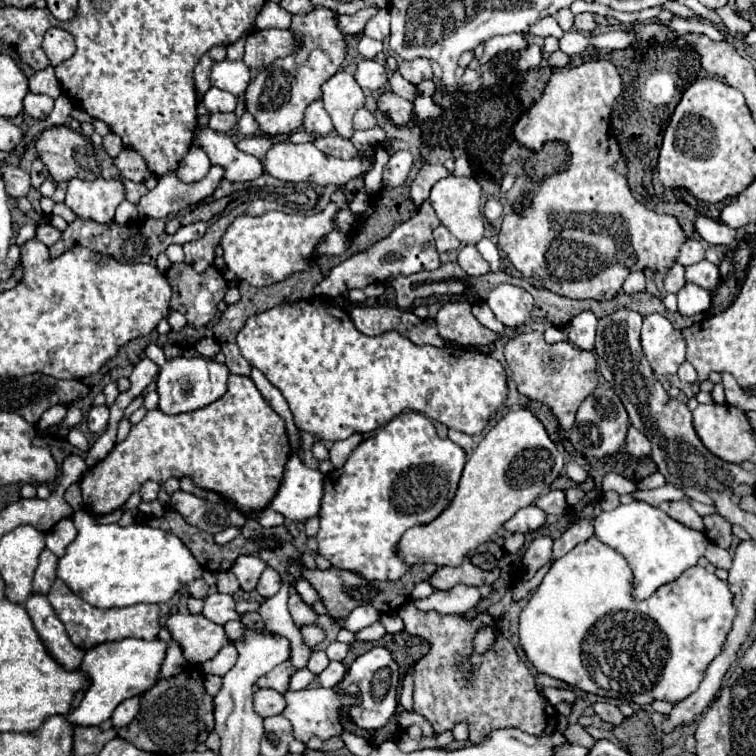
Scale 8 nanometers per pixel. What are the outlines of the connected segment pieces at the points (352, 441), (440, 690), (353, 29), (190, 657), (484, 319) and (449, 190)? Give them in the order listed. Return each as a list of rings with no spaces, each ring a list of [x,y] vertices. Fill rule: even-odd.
[[[353,434],[353,436],[345,438],[345,440],[335,442],[335,444],[333,444],[333,448],[329,450],[329,460],[333,462],[333,466],[335,466],[335,468],[341,468],[341,466],[345,464],[347,456],[351,454],[351,450],[353,450],[353,448],[357,448],[357,446],[361,444],[361,440],[363,440],[363,436],[361,436],[361,434]]]
[[[411,602],[397,612],[405,622],[405,630],[429,642],[429,652],[413,666],[415,704],[413,710],[421,714],[435,730],[435,734],[451,730],[457,722],[469,724],[469,740],[481,744],[491,732],[499,728],[519,728],[531,736],[547,736],[557,728],[557,710],[537,692],[535,678],[525,662],[519,658],[515,646],[497,630],[495,618],[479,612],[475,618],[461,614],[423,612]],[[479,628],[495,628],[495,644],[485,654],[473,652],[475,632]]]
[[[363,8],[363,10],[359,10],[357,14],[351,14],[351,16],[341,16],[339,26],[341,26],[341,30],[343,30],[345,34],[355,36],[355,34],[363,32],[363,28],[365,28],[367,20],[369,20],[371,16],[375,16],[377,12],[379,12],[379,8]]]
[[[169,614],[165,628],[169,630],[171,640],[181,646],[185,660],[191,664],[203,664],[211,660],[221,650],[221,646],[229,642],[223,626],[207,620],[201,614]]]
[[[481,302],[481,304],[473,304],[471,312],[473,312],[473,316],[475,316],[485,328],[489,328],[489,330],[493,330],[493,332],[497,332],[497,334],[501,334],[501,332],[505,330],[505,326],[493,316],[493,312],[489,310],[489,306],[487,306],[485,302]]]
[[[449,176],[449,178],[439,180],[431,188],[429,200],[441,224],[449,228],[461,240],[461,244],[477,244],[483,238],[485,226],[483,226],[483,216],[481,216],[481,186],[473,176],[467,176],[467,178]]]

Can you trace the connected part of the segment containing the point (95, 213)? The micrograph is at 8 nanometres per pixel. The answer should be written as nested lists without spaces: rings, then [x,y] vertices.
[[[73,178],[67,186],[65,204],[81,218],[95,222],[111,222],[115,208],[125,200],[125,186],[117,178],[109,180],[79,180]]]

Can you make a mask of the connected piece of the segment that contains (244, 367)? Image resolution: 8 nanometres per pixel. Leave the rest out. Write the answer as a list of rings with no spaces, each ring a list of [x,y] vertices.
[[[221,344],[221,350],[227,358],[225,364],[227,364],[231,374],[239,374],[239,376],[249,376],[251,374],[251,364],[241,356],[237,344]]]

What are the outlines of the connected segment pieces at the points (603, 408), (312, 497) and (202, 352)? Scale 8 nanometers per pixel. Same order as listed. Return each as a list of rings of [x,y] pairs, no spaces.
[[[597,388],[591,396],[585,398],[585,402],[577,410],[577,426],[569,432],[571,444],[581,452],[583,456],[609,456],[619,450],[619,446],[625,442],[629,426],[629,416],[625,412],[623,402],[611,388]]]
[[[297,454],[285,464],[285,474],[275,498],[269,502],[269,510],[283,514],[287,520],[305,522],[319,514],[323,496],[323,474],[307,468]]]
[[[203,338],[197,346],[195,346],[197,354],[203,358],[213,358],[219,352],[219,344],[213,338]]]

